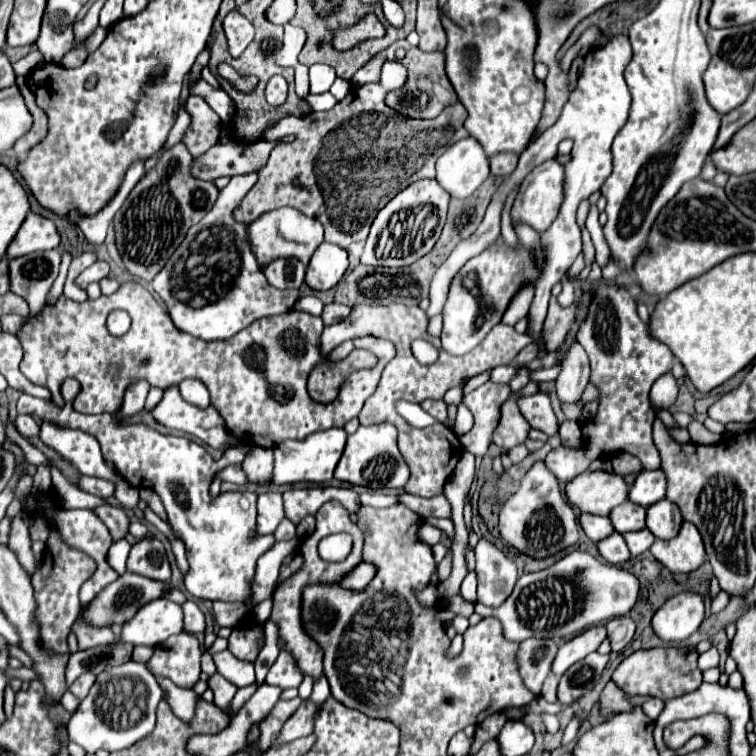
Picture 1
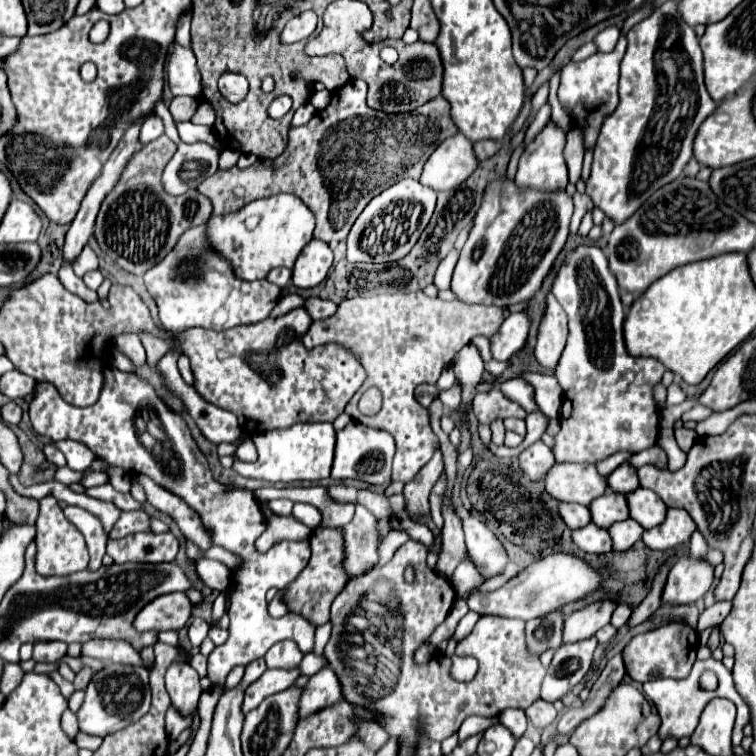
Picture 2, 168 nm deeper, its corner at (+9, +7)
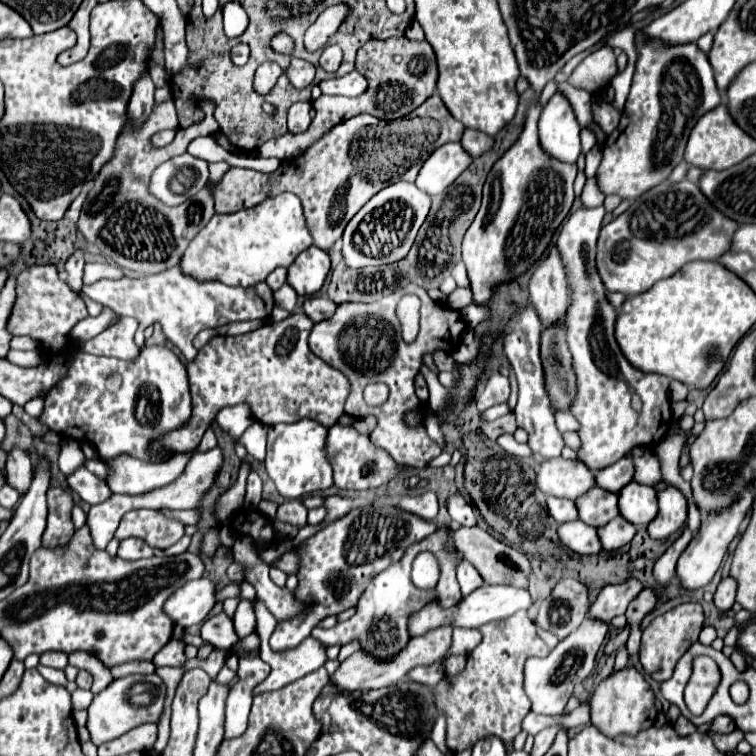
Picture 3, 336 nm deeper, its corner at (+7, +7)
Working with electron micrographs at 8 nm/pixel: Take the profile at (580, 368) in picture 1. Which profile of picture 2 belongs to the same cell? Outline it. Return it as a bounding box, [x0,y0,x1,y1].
[535,294,567,372]

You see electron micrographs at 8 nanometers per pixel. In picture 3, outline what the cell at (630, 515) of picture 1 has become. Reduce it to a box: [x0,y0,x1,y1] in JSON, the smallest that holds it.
[575,486,619,528]

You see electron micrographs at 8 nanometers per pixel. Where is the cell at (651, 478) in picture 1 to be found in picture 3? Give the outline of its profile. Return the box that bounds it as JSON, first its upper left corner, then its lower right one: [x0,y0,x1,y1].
[595,458,633,492]

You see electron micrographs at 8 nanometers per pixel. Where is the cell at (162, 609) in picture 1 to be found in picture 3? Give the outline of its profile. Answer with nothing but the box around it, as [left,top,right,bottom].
[165,578,215,628]

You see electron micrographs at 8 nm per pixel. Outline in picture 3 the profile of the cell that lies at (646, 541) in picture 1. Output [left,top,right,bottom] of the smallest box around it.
[597,516,637,550]

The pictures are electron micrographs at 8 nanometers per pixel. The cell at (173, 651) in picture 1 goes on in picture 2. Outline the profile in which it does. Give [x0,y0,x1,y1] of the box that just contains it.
[165,660,201,714]

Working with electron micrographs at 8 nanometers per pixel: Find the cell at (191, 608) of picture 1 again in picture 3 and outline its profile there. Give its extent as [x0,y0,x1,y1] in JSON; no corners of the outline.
[201,612,239,650]

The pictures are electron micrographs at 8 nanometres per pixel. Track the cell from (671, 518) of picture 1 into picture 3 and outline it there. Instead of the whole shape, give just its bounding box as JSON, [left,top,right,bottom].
[619,482,657,526]

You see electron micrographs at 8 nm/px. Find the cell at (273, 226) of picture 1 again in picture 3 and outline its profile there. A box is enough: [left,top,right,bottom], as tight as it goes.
[179,192,313,288]

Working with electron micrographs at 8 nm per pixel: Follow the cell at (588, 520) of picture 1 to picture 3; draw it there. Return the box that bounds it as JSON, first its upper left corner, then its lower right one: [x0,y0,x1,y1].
[547,498,577,524]

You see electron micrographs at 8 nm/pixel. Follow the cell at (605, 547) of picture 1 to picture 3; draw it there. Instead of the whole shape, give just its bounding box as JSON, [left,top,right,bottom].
[557,520,601,556]

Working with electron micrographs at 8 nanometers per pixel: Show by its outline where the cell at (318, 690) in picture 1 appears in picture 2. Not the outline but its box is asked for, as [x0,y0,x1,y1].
[313,622,331,656]

